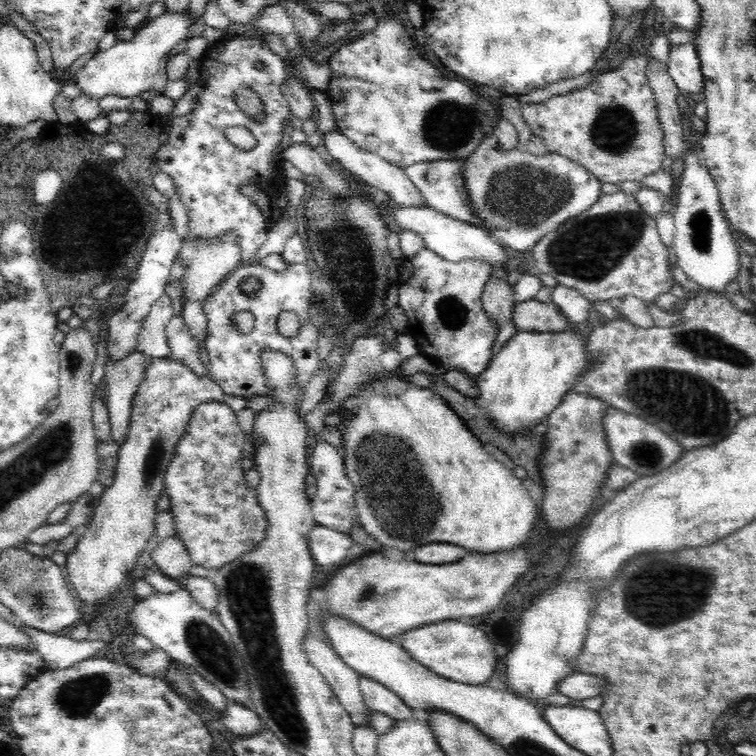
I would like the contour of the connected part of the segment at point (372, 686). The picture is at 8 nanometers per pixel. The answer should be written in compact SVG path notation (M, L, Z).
M360 676L359 688L369 710L375 710L380 714L385 714L400 721L412 718L413 710L402 699L394 695L392 691L382 687L379 682Z

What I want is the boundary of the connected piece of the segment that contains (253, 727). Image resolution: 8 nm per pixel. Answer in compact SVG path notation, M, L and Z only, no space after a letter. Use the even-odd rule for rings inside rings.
M232 701L228 702L226 710L221 713L224 726L240 738L244 736L254 736L258 734L264 724L261 718L253 711L252 708L246 708Z

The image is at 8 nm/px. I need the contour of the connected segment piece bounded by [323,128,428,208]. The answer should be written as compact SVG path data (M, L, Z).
M338 128L327 132L326 138L323 140L326 150L334 157L340 169L355 176L355 179L363 184L382 190L382 192L386 193L388 198L394 200L398 206L407 206L411 208L410 206L428 205L426 204L426 199L422 197L421 191L408 179L403 168L388 163L376 154L358 149L358 147L356 147L348 137L344 136Z

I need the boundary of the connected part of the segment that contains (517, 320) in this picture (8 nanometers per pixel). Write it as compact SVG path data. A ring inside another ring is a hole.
M538 299L514 302L512 323L518 331L561 332L568 326L566 317L560 314L553 301L545 303Z

